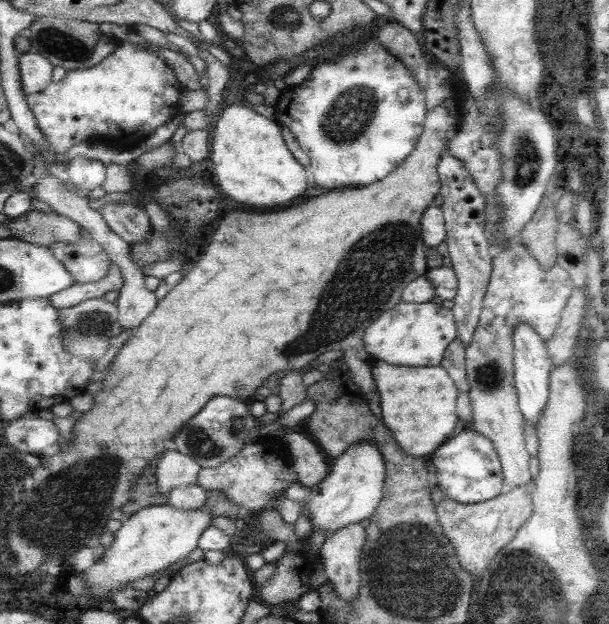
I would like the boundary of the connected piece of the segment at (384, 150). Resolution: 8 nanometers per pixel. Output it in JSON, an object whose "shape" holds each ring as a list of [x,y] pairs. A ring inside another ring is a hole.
{"shape":[[[376,38],[364,42],[363,48],[339,57],[337,62],[314,67],[305,81],[282,91],[275,104],[275,120],[281,126],[287,126],[307,152],[314,180],[331,190],[367,186],[387,176],[413,150],[425,115],[424,91],[403,63]],[[401,88],[407,90],[404,103],[397,100],[397,91]]]}

